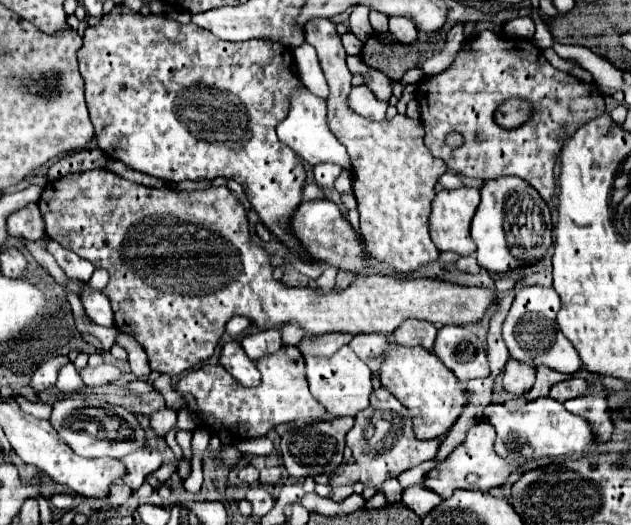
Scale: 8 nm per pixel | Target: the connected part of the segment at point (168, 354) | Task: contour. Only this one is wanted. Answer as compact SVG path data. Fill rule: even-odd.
M92 169L50 181L44 187L38 205L50 239L82 259L88 259L94 267L110 273L110 283L104 293L112 303L116 329L124 333L126 325L146 351L152 371L166 375L180 375L212 357L226 323L234 315L248 317L260 329L292 323L316 335L330 331L392 335L392 331L410 317L434 325L480 323L492 303L496 303L496 295L490 289L464 287L430 277L398 279L390 275L362 275L356 277L346 291L332 289L326 295L320 295L318 289L286 287L272 277L268 253L250 241L246 211L226 187L210 187L204 191L180 191L170 187L150 189L126 181L106 169Z

